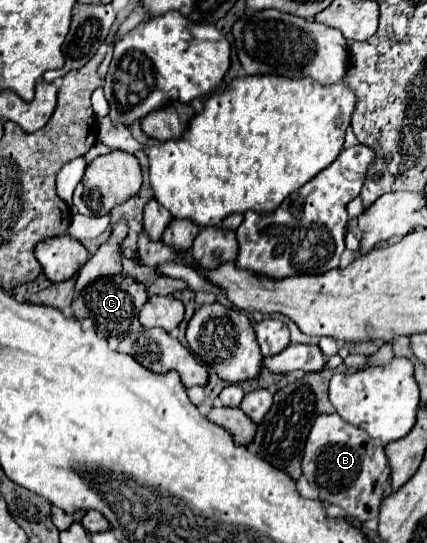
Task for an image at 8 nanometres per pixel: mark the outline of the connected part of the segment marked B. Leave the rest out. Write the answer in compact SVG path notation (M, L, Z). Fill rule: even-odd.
M337 413L319 415L305 441L303 475L319 489L319 499L339 505L347 515L359 517L363 523L377 519L385 483L391 473L383 445L373 441L363 429L343 421Z

